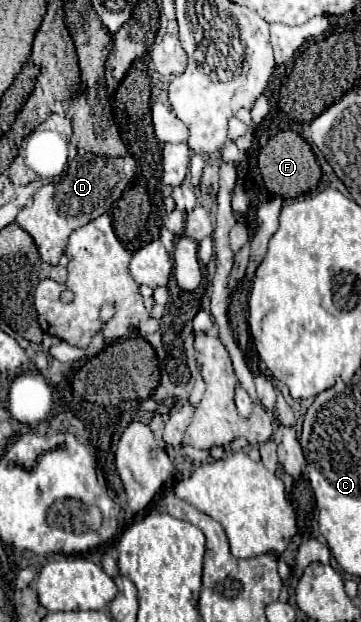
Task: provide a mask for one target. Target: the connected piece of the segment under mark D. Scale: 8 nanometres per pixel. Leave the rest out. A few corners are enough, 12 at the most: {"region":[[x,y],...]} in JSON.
{"region":[[88,153],[16,223],[58,265],[70,233],[110,211],[136,163]]}

